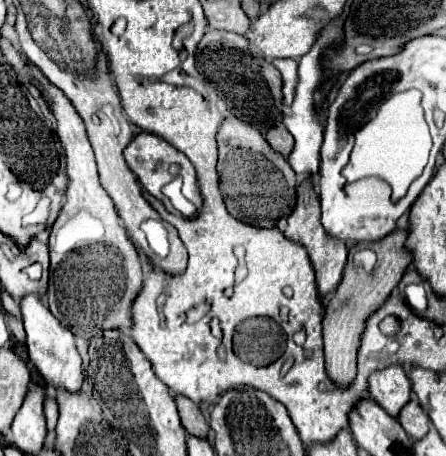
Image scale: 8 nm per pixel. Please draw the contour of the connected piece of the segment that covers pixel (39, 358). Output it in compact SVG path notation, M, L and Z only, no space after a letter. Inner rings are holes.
M26 295L20 303L20 309L22 309L24 329L28 335L26 339L28 355L34 367L38 369L38 373L42 375L44 383L54 391L66 389L70 393L78 393L82 389L84 375L82 375L82 359L80 359L80 353L76 351L74 335L70 333L70 329L58 323L58 319L50 313L50 309L40 301L38 295Z

